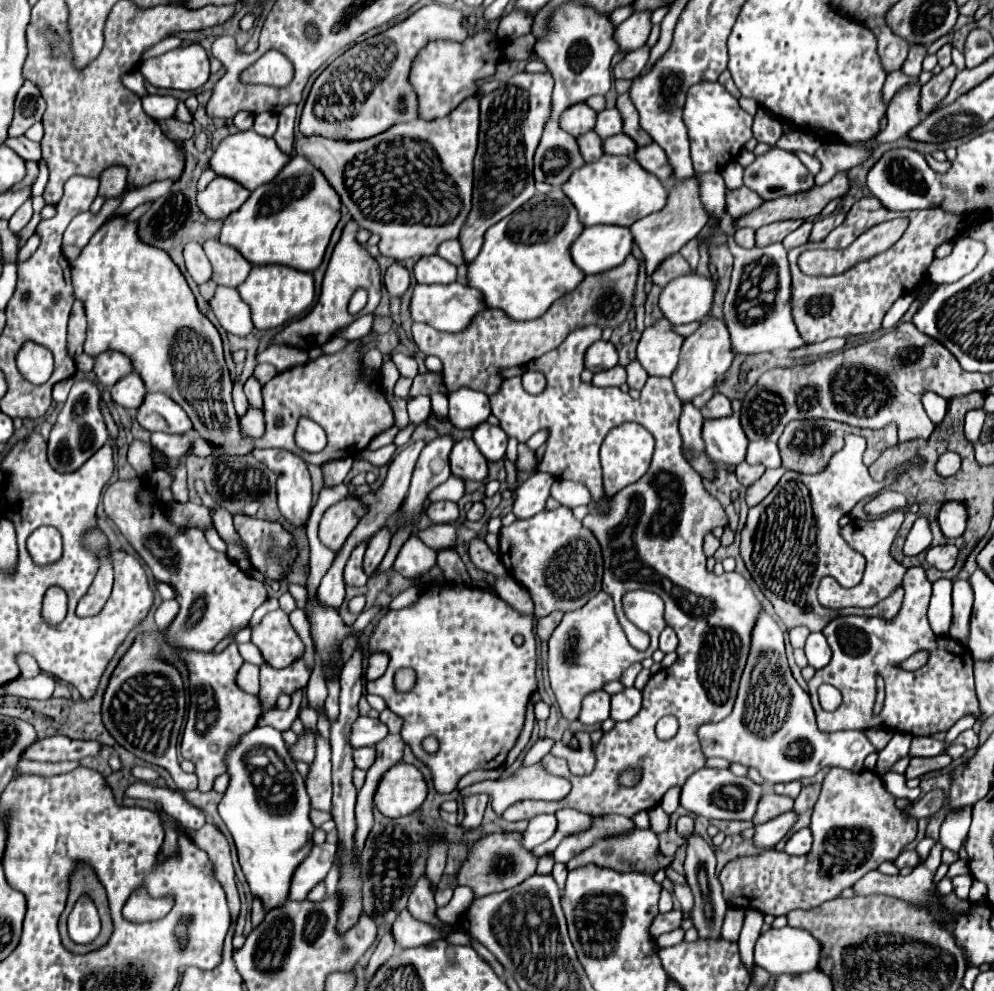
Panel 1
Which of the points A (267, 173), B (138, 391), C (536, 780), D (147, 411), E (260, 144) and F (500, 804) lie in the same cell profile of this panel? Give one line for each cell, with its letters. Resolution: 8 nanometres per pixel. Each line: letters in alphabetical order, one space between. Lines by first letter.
A E
B
C F
D

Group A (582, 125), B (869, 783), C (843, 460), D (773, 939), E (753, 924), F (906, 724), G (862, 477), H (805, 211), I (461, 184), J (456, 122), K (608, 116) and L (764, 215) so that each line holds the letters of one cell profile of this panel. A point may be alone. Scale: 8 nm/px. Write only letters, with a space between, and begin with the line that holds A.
A
B
C G
D
E
F
H L
I J
K

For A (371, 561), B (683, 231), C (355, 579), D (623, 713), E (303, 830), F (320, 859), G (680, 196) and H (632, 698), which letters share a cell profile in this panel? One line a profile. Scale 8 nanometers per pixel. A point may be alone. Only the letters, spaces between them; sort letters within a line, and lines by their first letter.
A
B G
C
D H
E
F

